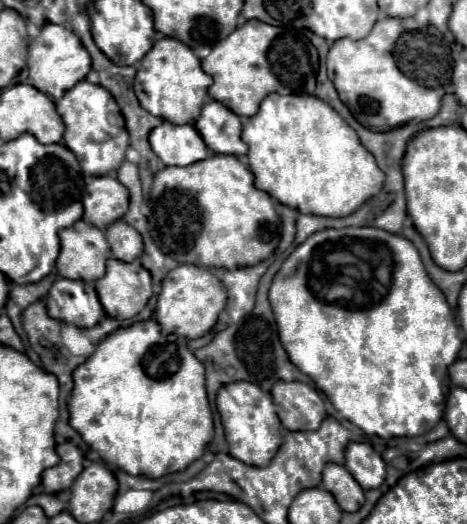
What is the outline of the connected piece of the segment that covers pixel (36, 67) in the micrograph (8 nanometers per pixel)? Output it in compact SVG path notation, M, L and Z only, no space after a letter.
M47 23L39 37L35 37L29 43L29 57L27 57L27 67L29 67L29 83L43 91L45 95L51 95L53 99L61 99L65 91L69 91L75 83L85 79L85 75L91 71L91 57L79 37L65 25L55 25Z

